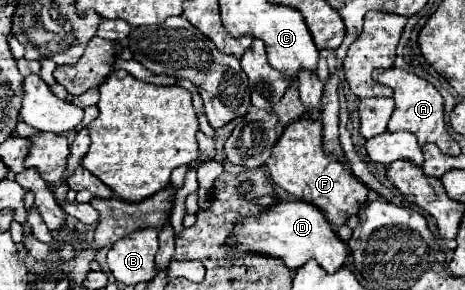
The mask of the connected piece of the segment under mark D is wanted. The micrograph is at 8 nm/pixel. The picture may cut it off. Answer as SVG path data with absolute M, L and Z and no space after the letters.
M300 200L290 202L278 202L266 210L262 210L256 218L242 220L234 226L232 234L228 236L226 244L230 248L236 248L238 252L250 252L250 254L262 254L270 258L280 258L290 270L296 270L304 266L310 258L316 260L326 272L336 272L346 262L346 242L342 242L326 222L324 214Z

